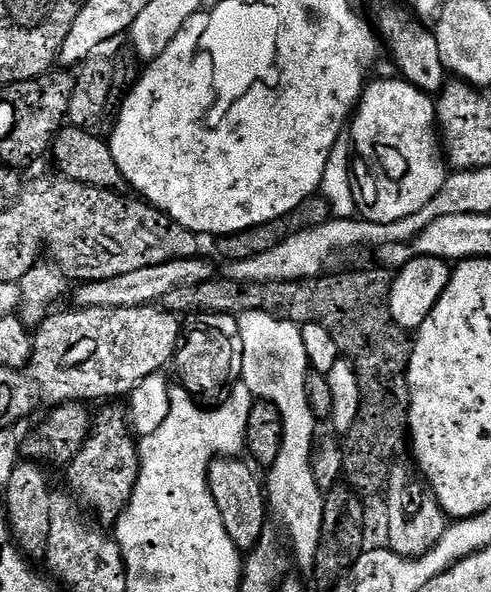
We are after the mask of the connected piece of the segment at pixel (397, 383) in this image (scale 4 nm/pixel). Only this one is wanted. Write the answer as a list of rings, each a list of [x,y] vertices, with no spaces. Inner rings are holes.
[[[385,268],[358,269],[341,277],[338,271],[329,274],[330,281],[344,284],[335,291],[325,276],[312,277],[308,284],[296,281],[231,281],[211,279],[192,287],[176,287],[161,299],[161,308],[175,315],[196,313],[232,313],[241,315],[248,311],[265,311],[274,317],[294,321],[294,309],[314,309],[309,320],[332,335],[339,350],[354,364],[360,379],[360,411],[356,422],[346,435],[343,470],[347,484],[357,494],[376,495],[389,486],[396,451],[409,428],[410,411],[410,351],[412,337],[392,319],[390,287],[392,277]],[[343,305],[346,317],[330,317]]]

